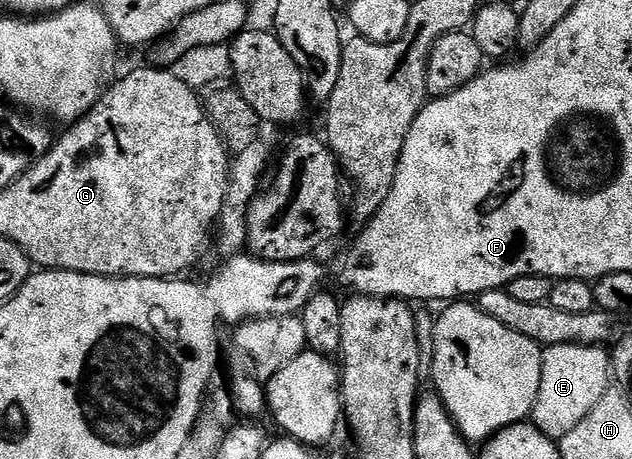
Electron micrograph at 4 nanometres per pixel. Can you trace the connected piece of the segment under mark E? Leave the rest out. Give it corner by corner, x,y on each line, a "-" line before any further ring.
566,343
546,348
541,361
541,389
530,413
533,425
553,440
560,440
584,421
613,379
611,356
602,346

